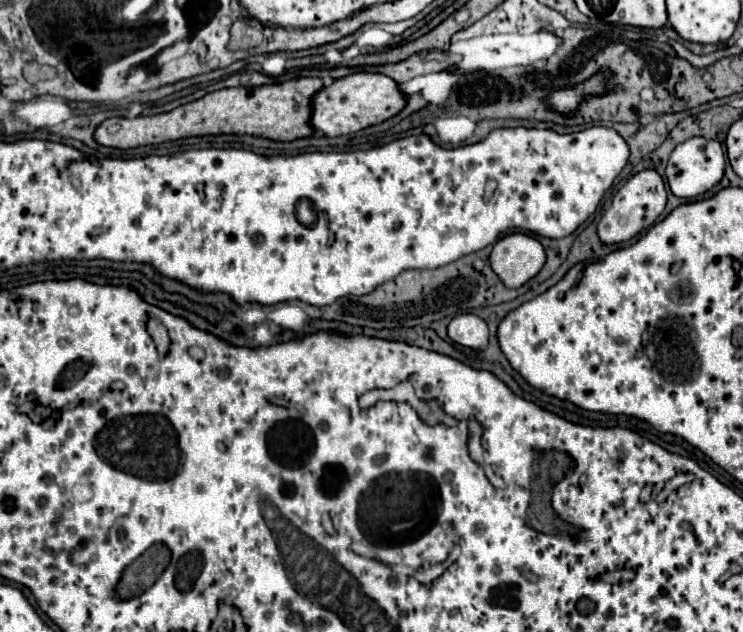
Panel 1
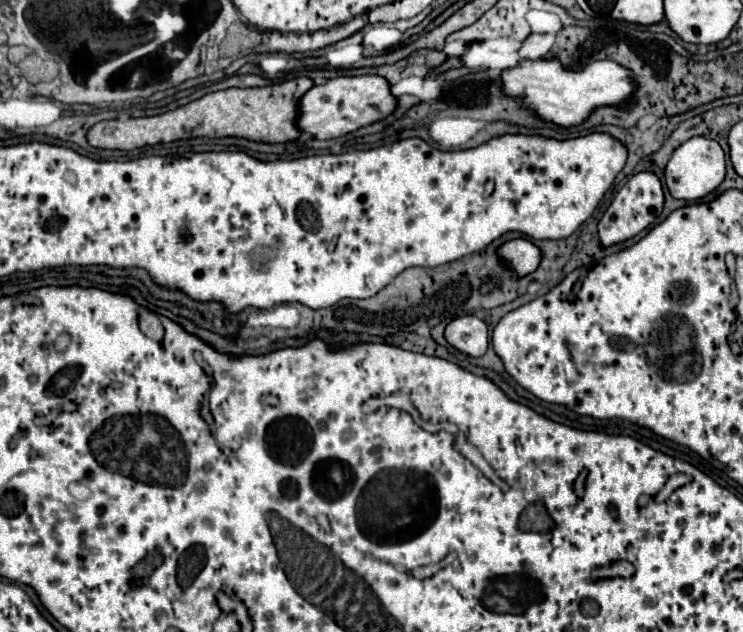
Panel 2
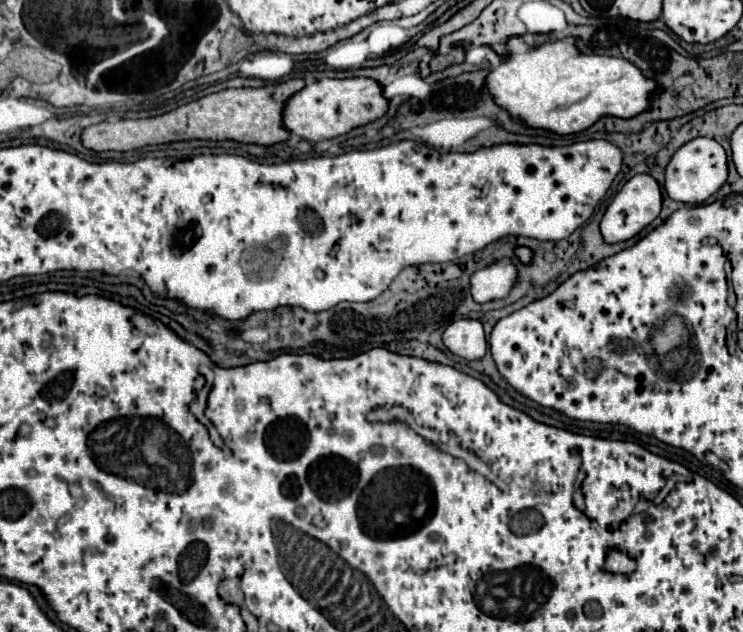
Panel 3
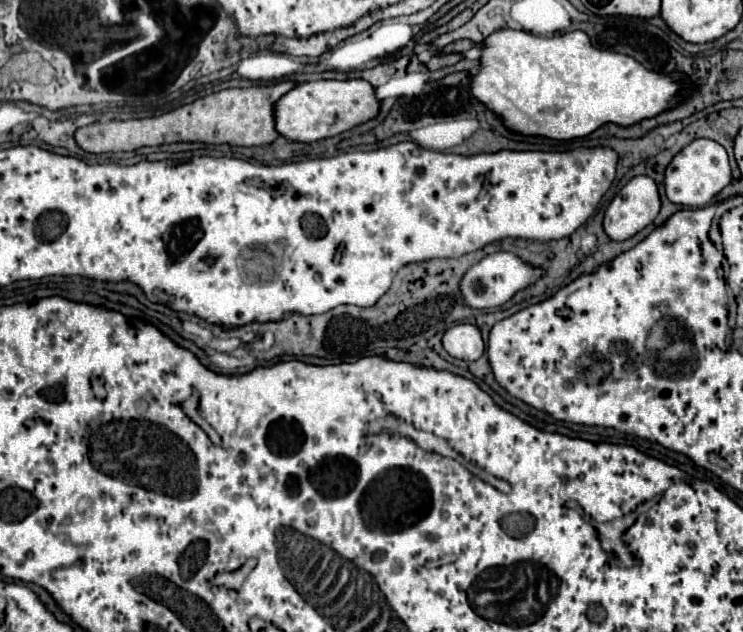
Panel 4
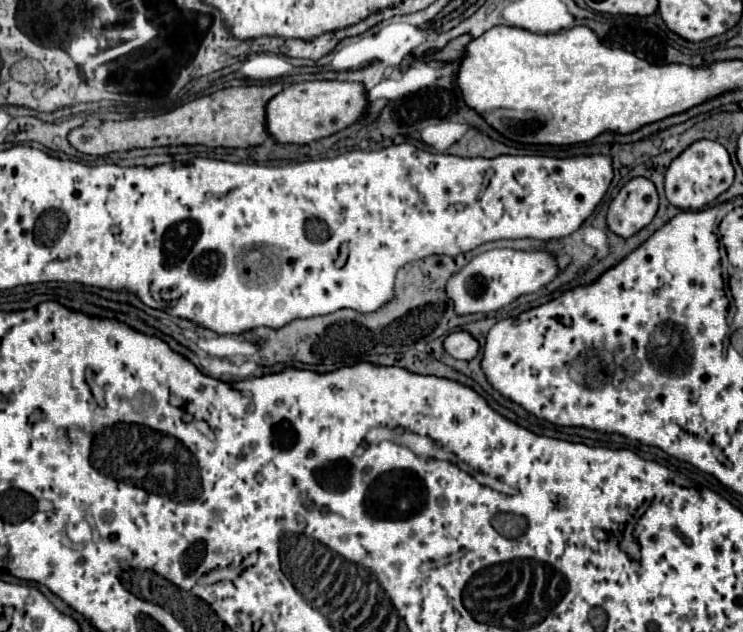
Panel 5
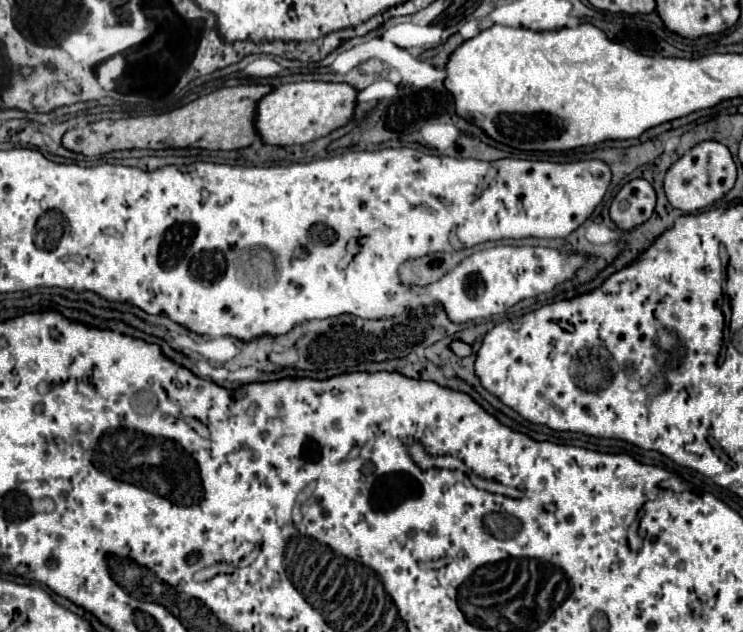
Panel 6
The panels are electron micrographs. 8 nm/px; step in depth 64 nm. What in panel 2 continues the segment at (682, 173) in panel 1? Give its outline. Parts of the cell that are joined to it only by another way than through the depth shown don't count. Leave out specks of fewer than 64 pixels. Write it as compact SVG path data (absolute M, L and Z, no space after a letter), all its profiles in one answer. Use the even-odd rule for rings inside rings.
M694 136L688 142L684 142L680 148L676 148L664 170L666 186L668 186L668 192L672 194L672 198L686 200L686 202L696 202L696 200L704 198L706 194L714 192L722 184L724 176L726 176L724 150L716 140L710 140L704 136Z

